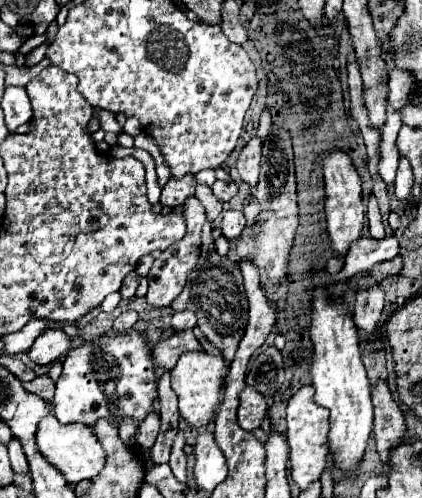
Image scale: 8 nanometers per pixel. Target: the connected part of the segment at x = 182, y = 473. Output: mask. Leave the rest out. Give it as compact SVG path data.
M180 430L178 436L172 442L170 462L168 462L170 468L172 468L172 472L174 472L174 476L180 482L186 482L186 454L184 454L184 444L186 444L186 438L184 438L184 432Z

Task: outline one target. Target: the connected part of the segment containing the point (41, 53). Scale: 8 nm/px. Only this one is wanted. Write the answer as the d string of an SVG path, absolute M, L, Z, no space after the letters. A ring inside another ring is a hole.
M44 42L39 47L32 50L25 59L25 65L28 66L34 66L37 63L39 63L42 59L45 58L46 52L48 49L48 46L50 45L50 42Z

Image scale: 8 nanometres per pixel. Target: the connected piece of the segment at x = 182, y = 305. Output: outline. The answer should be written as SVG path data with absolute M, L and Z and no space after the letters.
M206 222L202 228L202 254L200 260L190 272L190 278L186 282L186 288L178 296L178 300L172 302L172 308L176 312L182 310L192 310L198 316L198 326L202 334L208 338L210 344L214 344L226 362L234 358L234 352L238 348L240 338L244 336L246 328L246 292L242 286L242 274L236 262L220 258L216 248L214 248L214 238L212 238L212 224Z

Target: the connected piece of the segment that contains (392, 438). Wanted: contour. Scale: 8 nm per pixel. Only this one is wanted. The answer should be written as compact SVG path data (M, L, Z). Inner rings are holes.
M378 378L372 386L372 404L374 404L374 440L382 462L388 460L390 448L394 448L406 436L404 414L394 402L388 382Z

